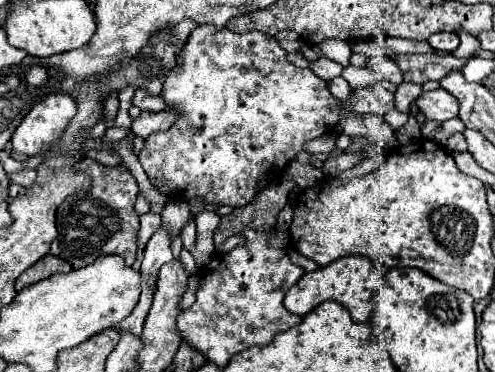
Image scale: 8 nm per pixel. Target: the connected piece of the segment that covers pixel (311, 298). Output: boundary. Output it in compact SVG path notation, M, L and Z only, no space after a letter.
M361 255L341 257L327 267L305 273L301 277L301 281L297 281L287 291L283 305L289 313L303 317L323 301L337 301L351 313L353 321L370 323L371 325L373 307L375 307L375 293L379 293L379 289L385 289L385 275L391 271L391 269L385 271L382 268L382 266L374 264L369 257L361 257Z

